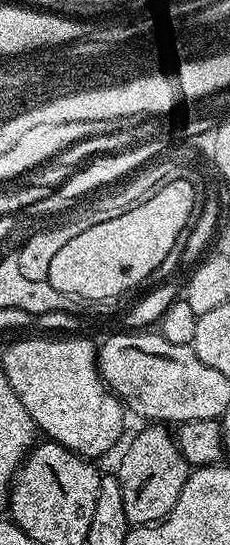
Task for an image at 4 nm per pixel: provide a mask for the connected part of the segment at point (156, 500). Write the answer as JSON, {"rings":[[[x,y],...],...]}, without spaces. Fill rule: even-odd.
{"rings":[[[148,424],[132,438],[132,443],[120,458],[120,467],[114,477],[120,481],[122,505],[126,508],[129,527],[150,526],[161,522],[178,504],[182,488],[186,484],[190,467],[178,448],[173,431],[164,424]]]}

